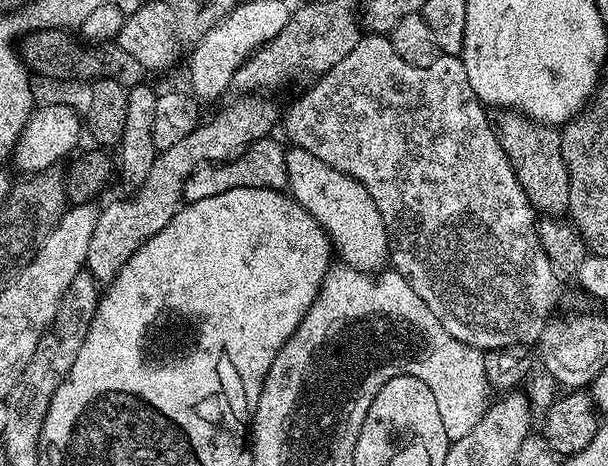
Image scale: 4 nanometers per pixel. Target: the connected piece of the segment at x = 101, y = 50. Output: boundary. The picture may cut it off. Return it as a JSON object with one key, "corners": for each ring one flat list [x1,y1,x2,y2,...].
{"corners":[[44,29,32,30,25,34,17,43,17,50,25,59,25,65,31,71,42,69,46,78,54,80,86,80,93,82,98,79,114,79,117,85,132,89,141,85,148,72,130,52,126,52,118,42,90,44,80,41,67,30]]}

